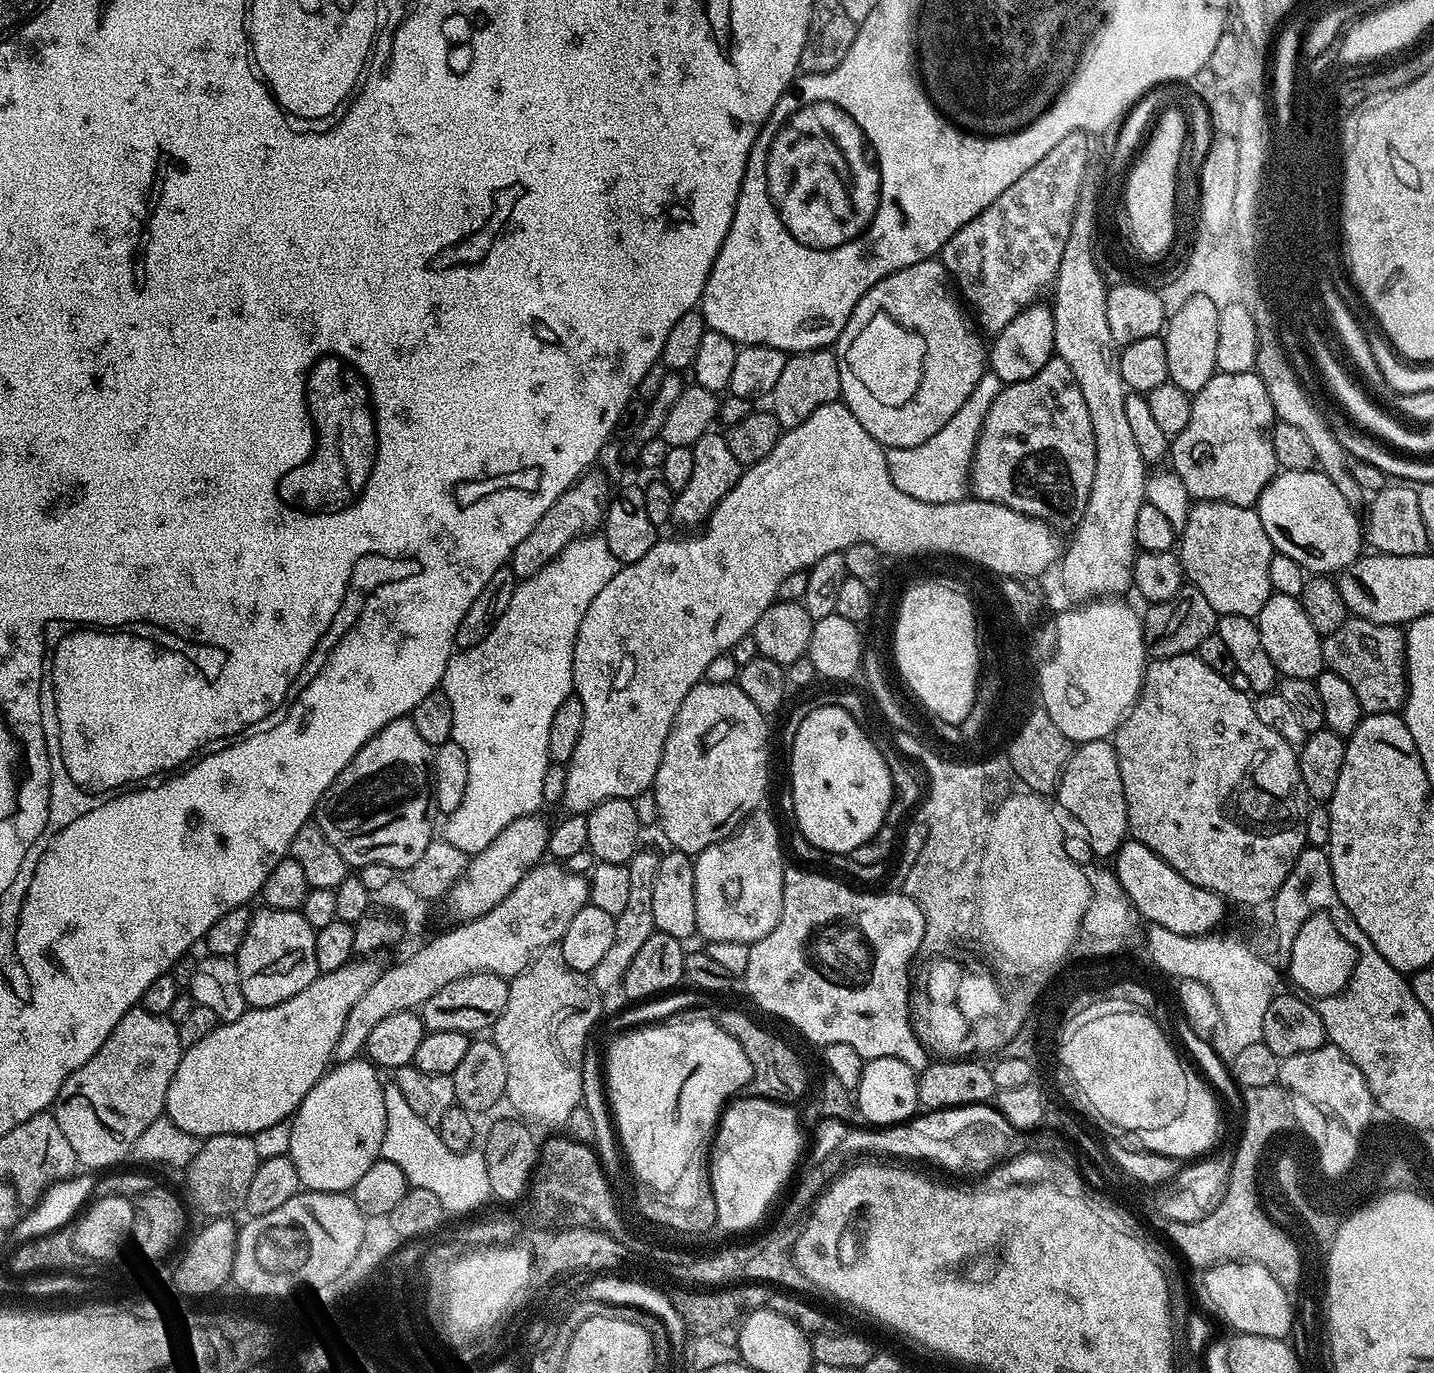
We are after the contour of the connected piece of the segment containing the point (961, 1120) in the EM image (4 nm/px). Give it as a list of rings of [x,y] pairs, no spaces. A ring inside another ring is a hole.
[[[982,1103],[964,1104],[961,1108],[928,1110],[923,1113],[925,1116],[920,1114],[907,1121],[908,1132],[904,1132],[904,1136],[912,1136],[912,1144],[908,1144],[908,1148],[916,1152],[916,1162],[929,1160],[932,1163],[929,1165],[949,1172],[952,1168],[987,1168],[988,1164],[1000,1163],[1011,1157],[1012,1139],[1018,1136],[1017,1129],[995,1107],[988,1107],[992,1106]]]

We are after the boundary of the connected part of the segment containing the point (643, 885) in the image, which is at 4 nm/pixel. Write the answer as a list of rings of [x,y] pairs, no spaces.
[[[638,850],[632,855],[627,865],[630,870],[630,895],[626,901],[626,907],[622,909],[622,914],[615,916],[614,943],[610,945],[610,951],[602,957],[602,962],[598,962],[598,966],[594,966],[590,974],[591,987],[600,994],[603,994],[607,988],[621,987],[630,962],[634,962],[634,954],[642,950],[646,938],[650,938],[656,931],[652,903],[654,902],[654,878],[658,874],[660,856],[657,853]]]

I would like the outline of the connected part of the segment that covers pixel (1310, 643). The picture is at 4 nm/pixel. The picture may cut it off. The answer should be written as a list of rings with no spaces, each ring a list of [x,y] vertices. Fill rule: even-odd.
[[[1286,594],[1269,596],[1266,606],[1262,606],[1254,619],[1258,634],[1262,638],[1262,646],[1266,649],[1266,654],[1270,654],[1270,662],[1274,662],[1281,677],[1315,681],[1316,677],[1325,671],[1322,638],[1314,630],[1310,618],[1306,618],[1306,610],[1302,610],[1297,597]]]

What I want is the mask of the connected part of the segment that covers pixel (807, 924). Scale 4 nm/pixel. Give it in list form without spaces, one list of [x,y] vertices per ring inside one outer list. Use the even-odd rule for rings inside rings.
[[[785,867],[784,889],[782,890],[782,918],[778,918],[778,926],[766,938],[750,947],[750,962],[746,962],[746,970],[742,983],[748,987],[752,1000],[760,1008],[765,1008],[772,1016],[781,1016],[788,1024],[793,1024],[812,1044],[823,1046],[826,1044],[845,1044],[854,1046],[858,1054],[865,1061],[874,1058],[898,1058],[906,1062],[917,1074],[924,1071],[930,1063],[930,1055],[919,1044],[919,1038],[912,1028],[912,1021],[908,1015],[908,989],[910,987],[910,969],[916,959],[916,952],[924,937],[924,912],[916,901],[905,896],[903,891],[896,892],[855,892],[820,872],[803,872],[800,868]]]

